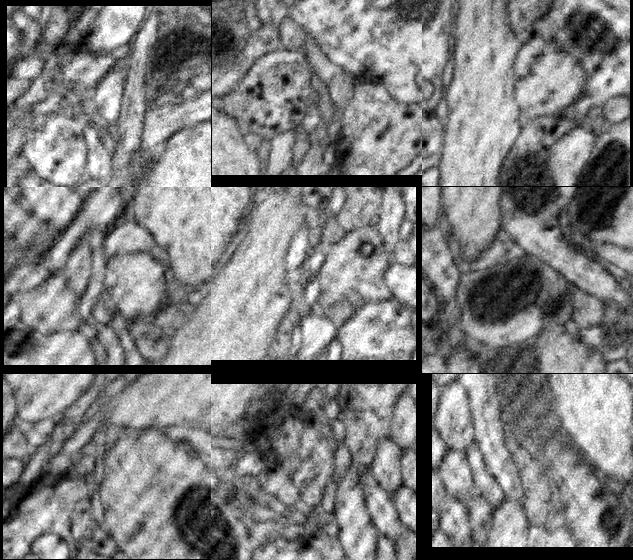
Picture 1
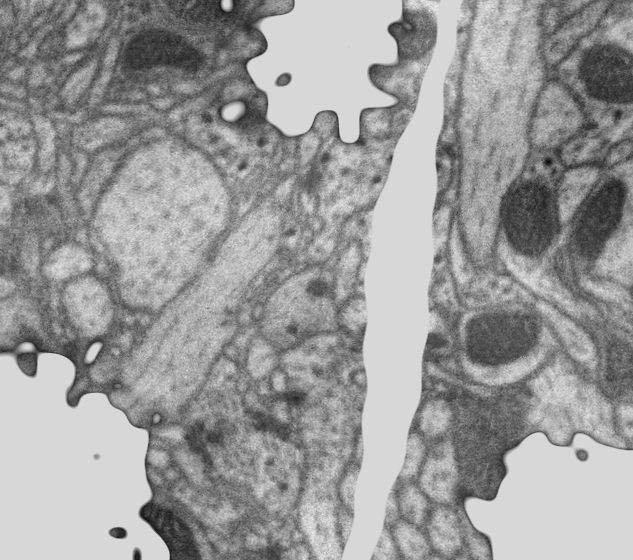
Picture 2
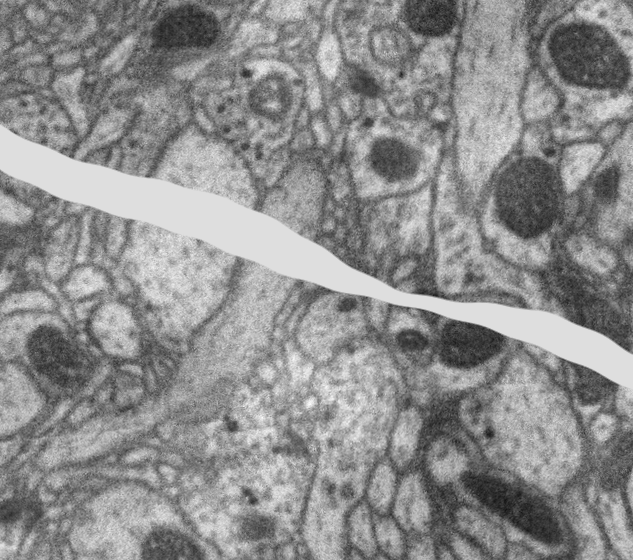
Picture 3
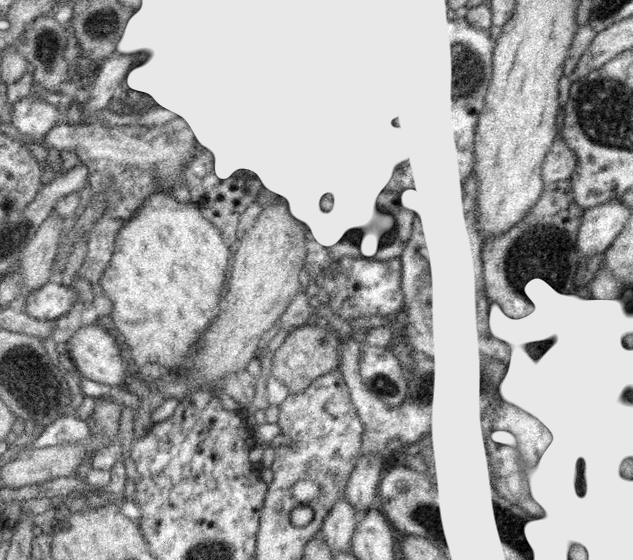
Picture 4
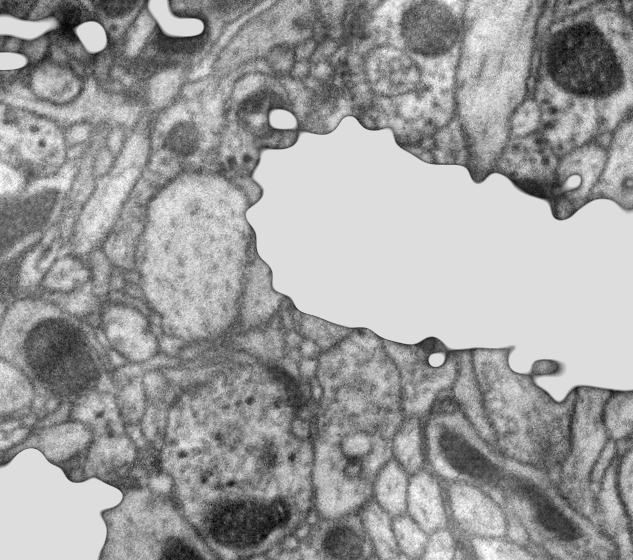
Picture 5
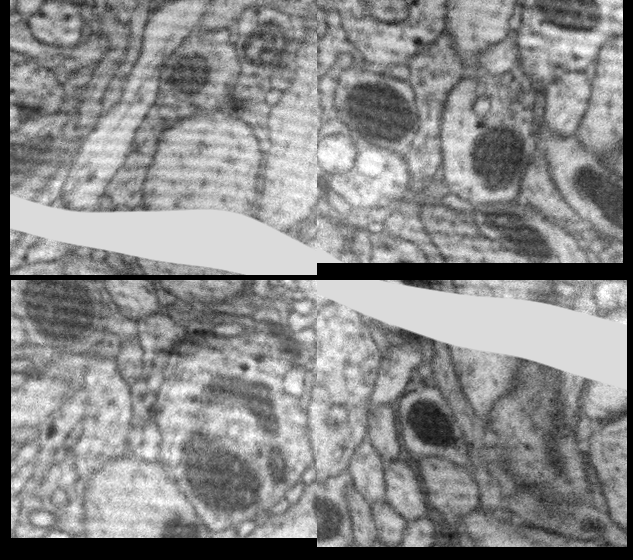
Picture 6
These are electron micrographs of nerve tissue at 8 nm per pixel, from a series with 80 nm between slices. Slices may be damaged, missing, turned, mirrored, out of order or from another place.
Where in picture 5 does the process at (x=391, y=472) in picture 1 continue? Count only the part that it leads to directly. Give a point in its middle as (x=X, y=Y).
(x=377, y=522)

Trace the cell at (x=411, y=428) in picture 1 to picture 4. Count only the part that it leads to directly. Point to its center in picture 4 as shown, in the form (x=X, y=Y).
(x=337, y=530)

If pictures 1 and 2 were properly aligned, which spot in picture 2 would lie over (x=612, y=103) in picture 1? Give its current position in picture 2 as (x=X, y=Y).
(x=619, y=146)

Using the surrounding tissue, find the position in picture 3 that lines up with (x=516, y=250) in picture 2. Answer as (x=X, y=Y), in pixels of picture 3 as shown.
(x=509, y=228)

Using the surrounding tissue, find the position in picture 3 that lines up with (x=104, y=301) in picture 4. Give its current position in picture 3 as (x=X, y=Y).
(x=126, y=284)

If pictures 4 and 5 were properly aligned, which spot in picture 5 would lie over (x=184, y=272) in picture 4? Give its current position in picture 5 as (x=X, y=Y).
(x=208, y=236)

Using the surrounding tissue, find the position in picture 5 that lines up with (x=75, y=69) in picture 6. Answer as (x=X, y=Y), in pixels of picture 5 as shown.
(x=72, y=126)

